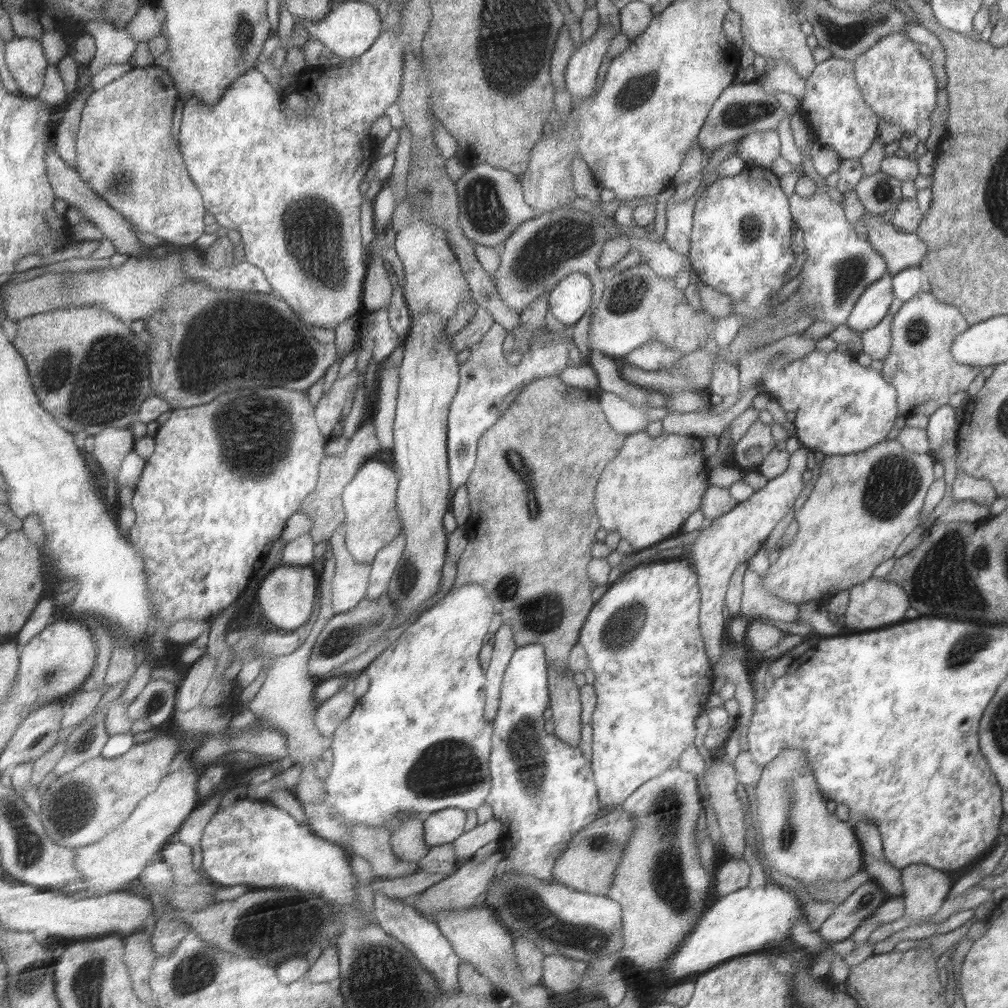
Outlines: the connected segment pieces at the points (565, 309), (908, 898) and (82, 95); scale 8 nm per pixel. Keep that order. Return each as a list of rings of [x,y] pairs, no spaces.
[[[586,273],[568,276],[552,291],[551,312],[564,324],[575,326],[592,306],[592,277]]]
[[[910,864],[901,870],[905,898],[901,918],[909,920],[910,927],[939,912],[953,887],[950,874],[927,864]]]
[[[89,78],[89,82],[83,86],[81,92],[78,92],[75,98],[68,104],[67,112],[60,126],[55,131],[54,143],[56,150],[60,152],[60,156],[66,159],[72,167],[78,168],[78,143],[83,114],[90,96],[96,91],[94,86],[92,86],[92,78]]]

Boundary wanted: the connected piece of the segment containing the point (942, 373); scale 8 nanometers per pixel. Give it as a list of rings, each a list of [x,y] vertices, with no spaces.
[[[918,291],[902,304],[893,316],[892,348],[882,360],[882,376],[897,390],[899,417],[920,414],[930,417],[941,406],[948,405],[956,391],[967,391],[968,385],[982,372],[980,366],[958,364],[952,354],[956,336],[964,333],[969,323],[961,310],[938,300],[931,292]]]

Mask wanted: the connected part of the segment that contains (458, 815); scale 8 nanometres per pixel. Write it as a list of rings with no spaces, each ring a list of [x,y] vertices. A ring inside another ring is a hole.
[[[448,808],[428,815],[426,820],[427,842],[432,847],[455,843],[465,832],[468,811],[464,808]]]

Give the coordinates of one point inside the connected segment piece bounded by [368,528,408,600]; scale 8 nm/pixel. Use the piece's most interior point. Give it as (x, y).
(389, 559)

